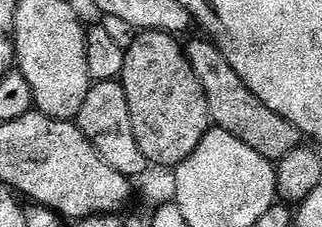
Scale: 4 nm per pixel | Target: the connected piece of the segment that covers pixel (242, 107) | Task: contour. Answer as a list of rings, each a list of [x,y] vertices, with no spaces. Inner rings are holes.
[[[201,39],[185,42],[184,51],[186,60],[192,68],[192,74],[196,76],[204,90],[213,127],[232,134],[232,138],[240,138],[244,146],[256,150],[256,154],[271,162],[277,162],[280,158],[284,158],[284,154],[288,154],[288,150],[299,147],[304,137],[296,125],[280,118],[276,110],[268,110],[268,106],[264,106],[260,98],[256,98],[247,90],[244,82],[240,82],[236,70],[228,66],[228,62],[216,45],[210,43],[209,39]]]

